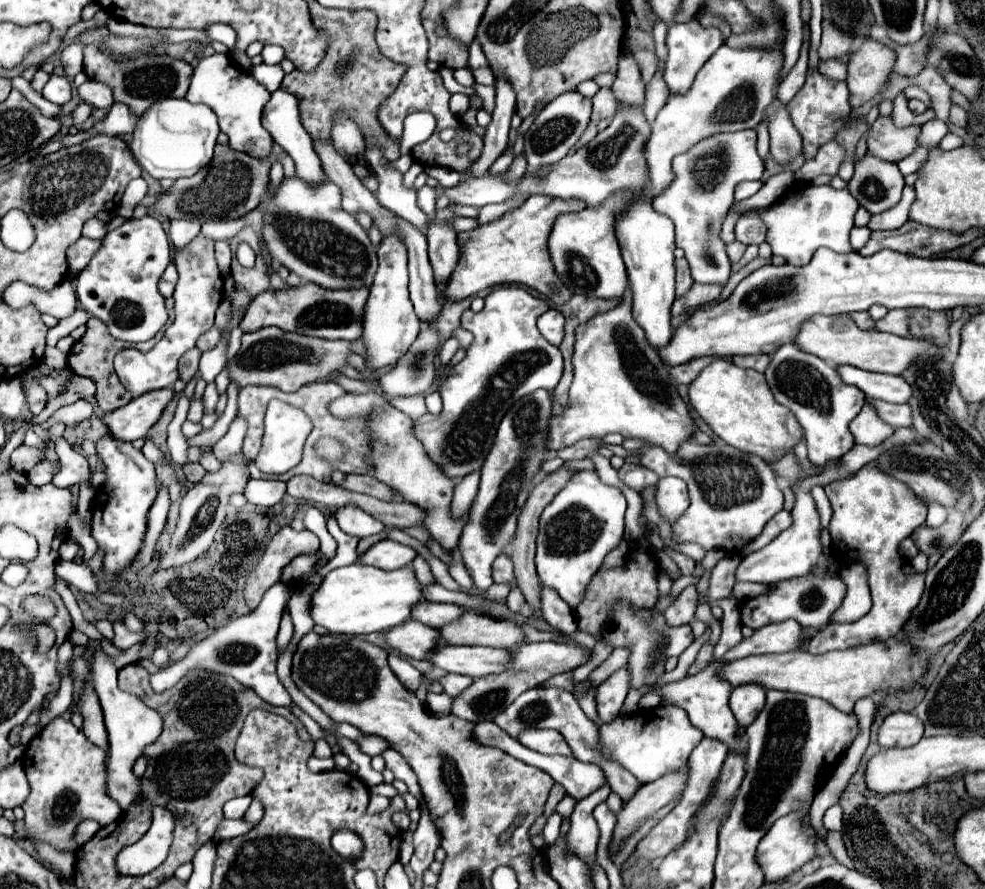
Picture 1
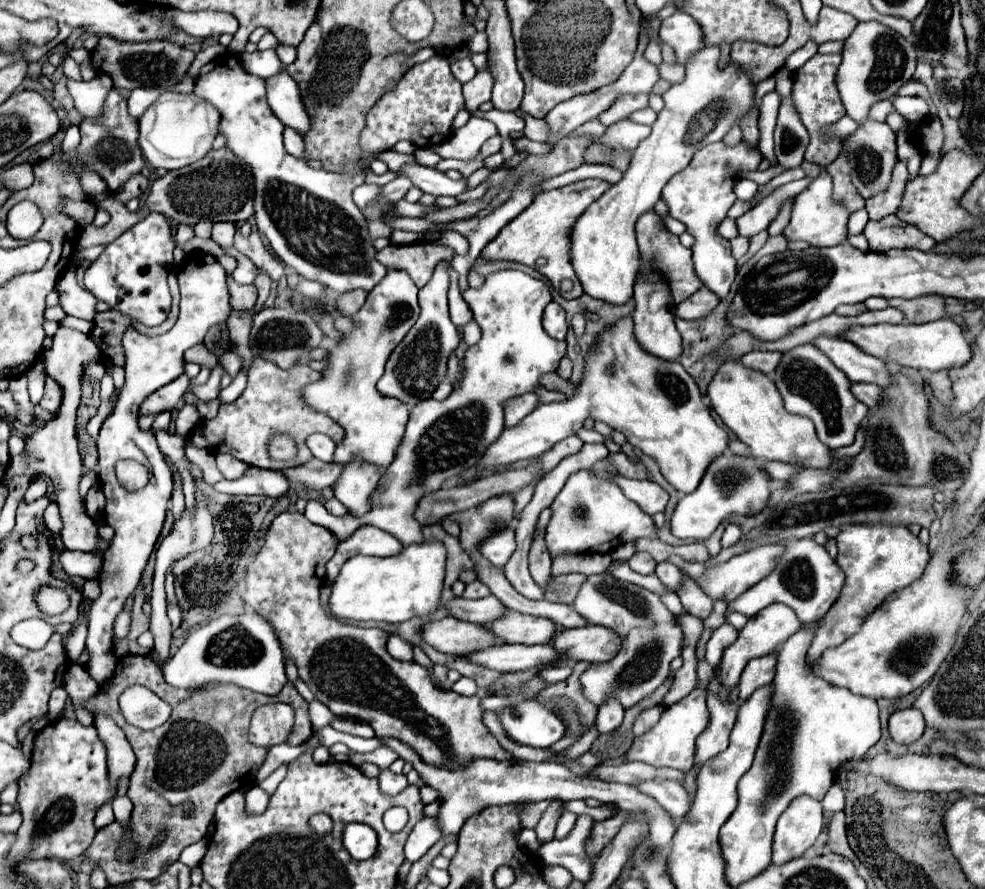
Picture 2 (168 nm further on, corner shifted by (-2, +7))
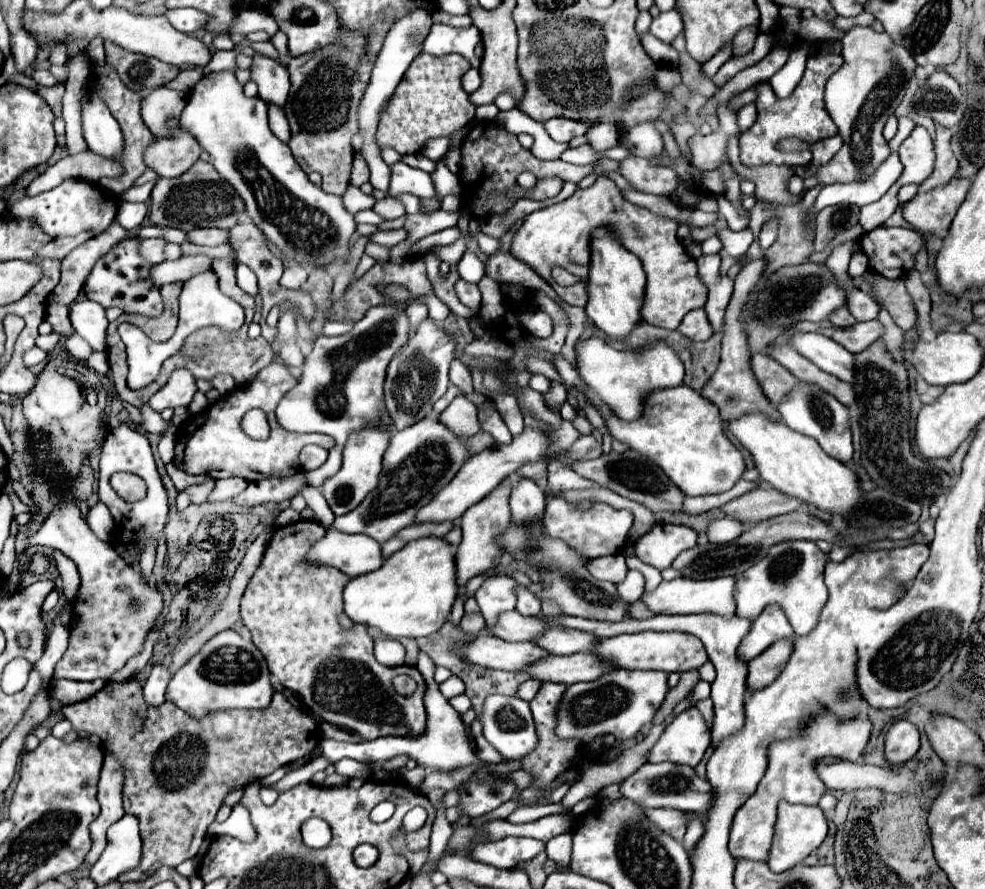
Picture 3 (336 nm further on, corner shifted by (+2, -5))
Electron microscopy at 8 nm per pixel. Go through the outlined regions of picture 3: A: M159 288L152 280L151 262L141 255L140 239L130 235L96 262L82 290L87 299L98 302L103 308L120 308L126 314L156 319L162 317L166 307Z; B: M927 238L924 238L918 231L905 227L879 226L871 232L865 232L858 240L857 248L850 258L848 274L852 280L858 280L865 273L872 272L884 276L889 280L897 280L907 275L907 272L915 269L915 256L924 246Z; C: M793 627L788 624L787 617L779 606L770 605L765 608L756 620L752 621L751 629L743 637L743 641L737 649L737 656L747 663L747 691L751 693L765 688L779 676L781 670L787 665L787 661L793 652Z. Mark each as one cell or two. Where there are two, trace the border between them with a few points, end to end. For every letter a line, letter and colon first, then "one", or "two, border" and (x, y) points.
A: one
B: two, border (857, 248), (866, 256), (869, 271)
C: two, border (791, 639), (779, 639), (747, 663)

